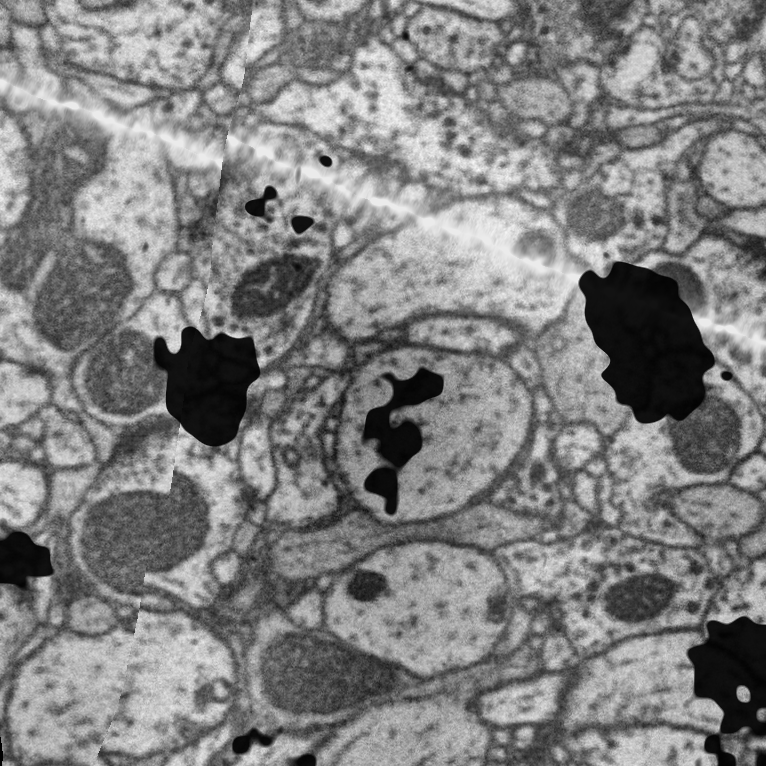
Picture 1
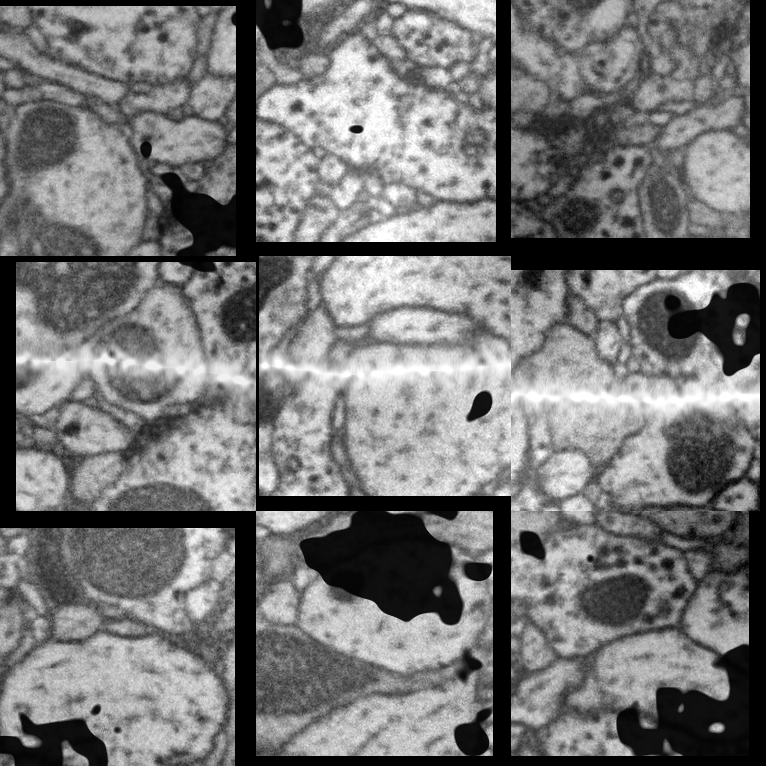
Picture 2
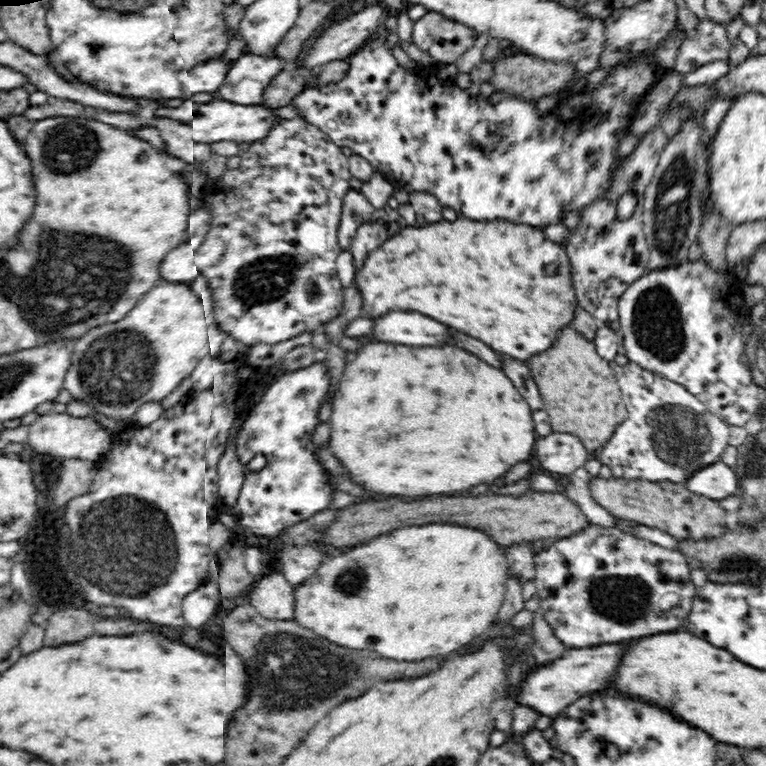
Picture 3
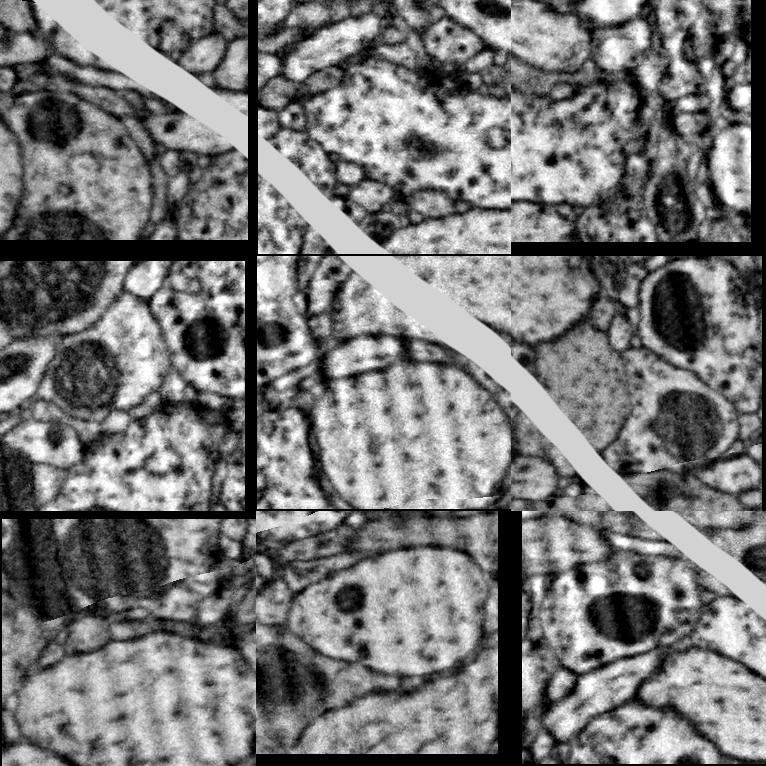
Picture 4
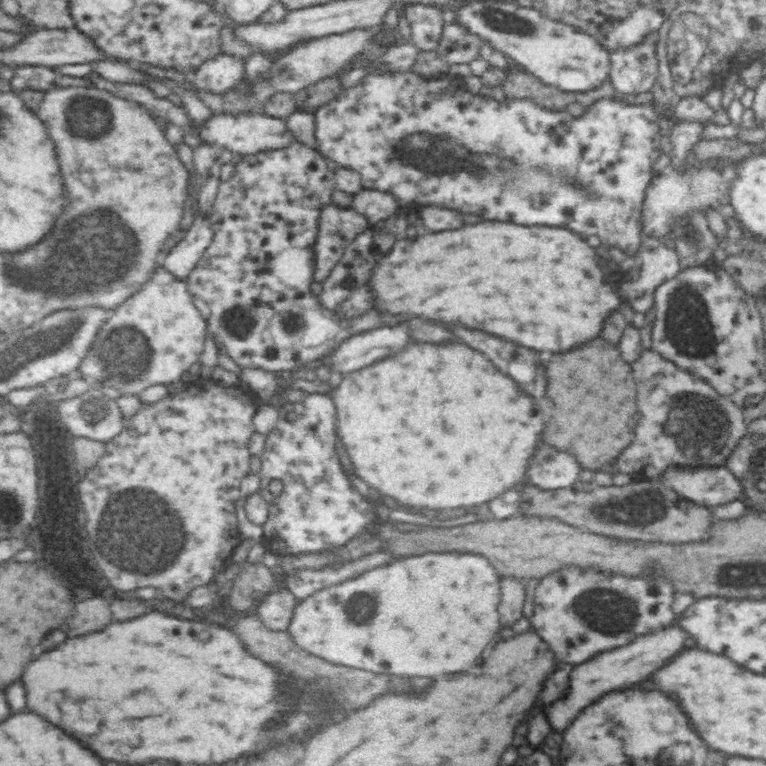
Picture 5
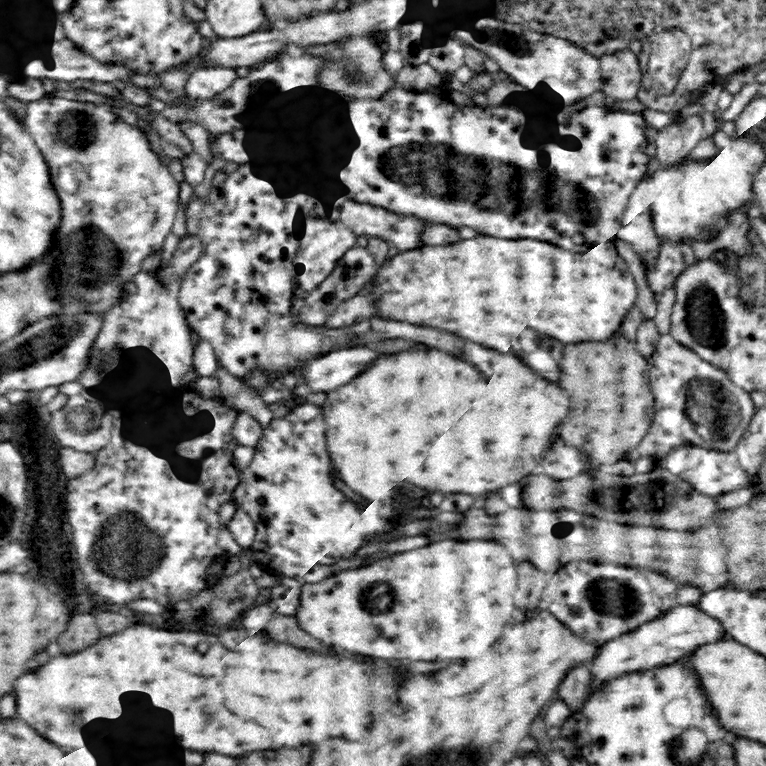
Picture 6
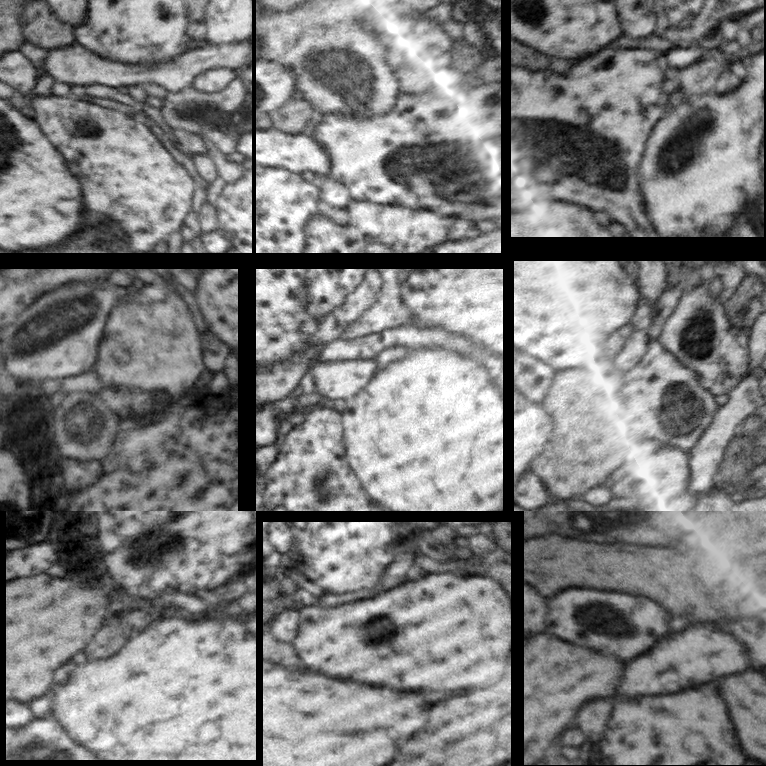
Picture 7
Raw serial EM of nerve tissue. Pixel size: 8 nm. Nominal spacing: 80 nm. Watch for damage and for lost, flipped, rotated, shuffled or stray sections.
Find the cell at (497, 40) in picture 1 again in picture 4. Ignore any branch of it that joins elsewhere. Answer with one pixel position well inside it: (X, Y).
(449, 42)

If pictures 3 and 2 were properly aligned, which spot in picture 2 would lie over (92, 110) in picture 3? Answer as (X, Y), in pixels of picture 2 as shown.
(74, 92)

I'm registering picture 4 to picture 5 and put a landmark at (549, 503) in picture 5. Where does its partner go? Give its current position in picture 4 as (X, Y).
(547, 510)

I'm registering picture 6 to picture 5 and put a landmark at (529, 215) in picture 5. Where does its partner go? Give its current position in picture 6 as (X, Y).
(515, 228)

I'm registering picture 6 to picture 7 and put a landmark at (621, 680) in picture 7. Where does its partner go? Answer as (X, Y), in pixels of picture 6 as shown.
(609, 654)

